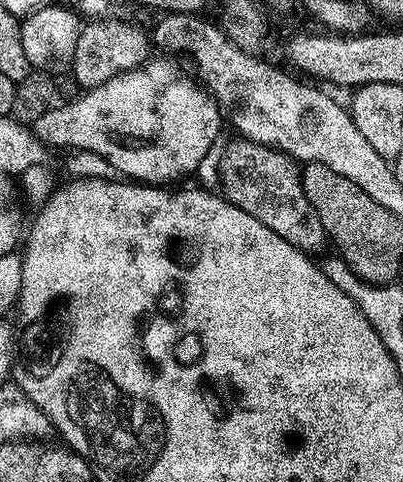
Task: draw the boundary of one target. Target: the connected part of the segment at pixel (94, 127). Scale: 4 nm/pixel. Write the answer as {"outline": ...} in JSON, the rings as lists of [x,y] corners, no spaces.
{"outline":[[[150,59],[130,73],[121,73],[95,89],[82,92],[82,97],[66,105],[49,109],[33,121],[32,136],[50,150],[94,152],[107,159],[118,174],[135,183],[165,187],[170,184],[168,181],[177,181],[188,173],[196,174],[211,145],[222,136],[223,114],[216,101],[190,74],[189,78],[179,66],[169,62],[172,60],[161,60],[165,61]]]}

